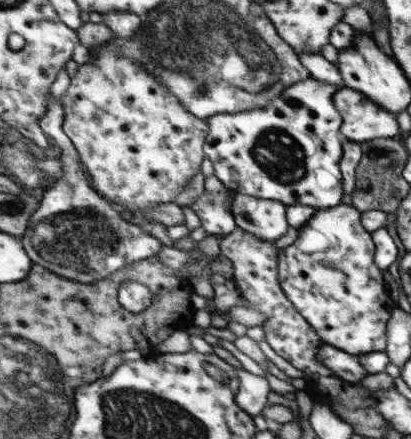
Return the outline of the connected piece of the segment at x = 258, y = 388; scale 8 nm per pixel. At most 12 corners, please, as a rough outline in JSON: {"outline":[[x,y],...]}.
{"outline":[[243,368],[237,402],[251,417],[267,406],[269,382]]}

